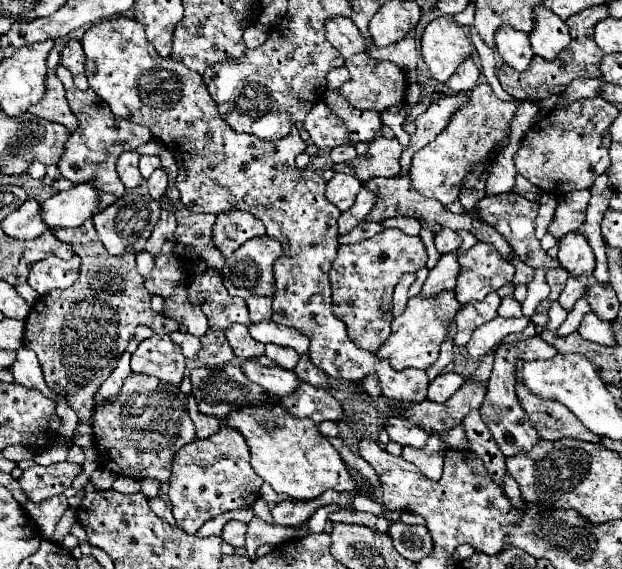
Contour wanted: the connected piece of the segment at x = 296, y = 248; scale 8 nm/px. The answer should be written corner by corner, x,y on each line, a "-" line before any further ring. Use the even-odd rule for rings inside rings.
116,17
108,21
98,21
92,25
84,37
82,47
86,53
86,77
90,87
108,103
110,111
126,121
144,125
152,131
152,137
158,139
162,145
172,149
178,163
178,177
176,187
182,195
182,203
192,213
224,213
228,209
244,209
252,213
256,219
262,221
266,227
266,235
274,237
284,245
284,253
276,259
274,265
274,281
276,293
272,297
272,321
282,323
286,327
300,329
310,339
308,357
310,361
322,369
328,377
334,379
348,379
348,381
362,381
366,375
376,373
380,379
382,393
388,399
420,403
426,399
428,389
428,373
420,369
404,369
394,371
388,361
378,359
374,353
364,353
358,349
348,333
346,325
332,317
332,289
328,285
328,271
332,261
336,259
338,251
338,233
336,221
340,211
328,203
324,197
326,181
308,169
298,169
294,159
298,153
306,149
306,143
300,139
298,129
292,127
284,139
278,141
260,141
248,133
236,133
222,117
216,113
216,103
212,101
206,85
198,73
186,69
178,61
164,59
156,53
154,45
146,39
144,27
128,17

